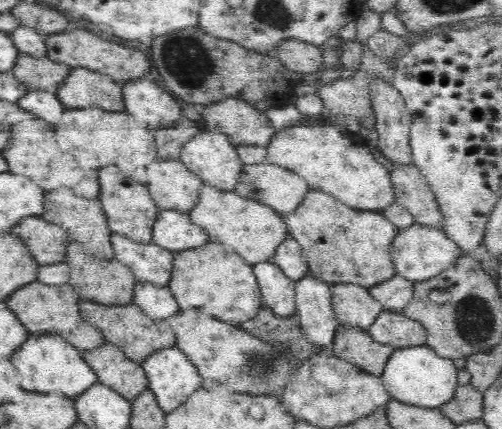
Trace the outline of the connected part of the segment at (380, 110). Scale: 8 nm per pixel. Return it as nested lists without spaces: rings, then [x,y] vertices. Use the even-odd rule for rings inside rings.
[[[373,78],[371,102],[376,116],[378,147],[381,154],[397,164],[412,164],[410,126],[412,116],[401,93],[384,80]]]

